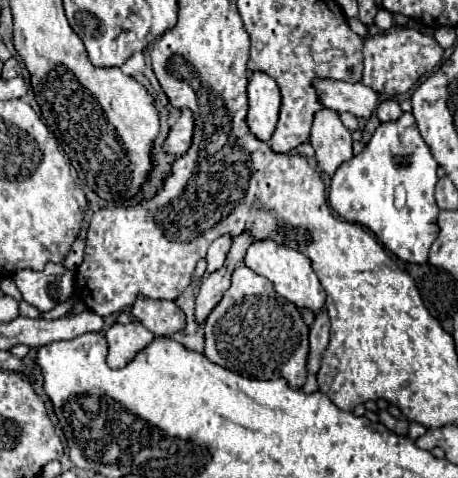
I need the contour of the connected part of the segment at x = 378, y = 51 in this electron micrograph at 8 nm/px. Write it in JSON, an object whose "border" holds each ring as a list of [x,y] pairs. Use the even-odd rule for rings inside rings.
{"border":[[[392,26],[382,34],[372,34],[364,38],[364,76],[362,84],[382,92],[382,96],[398,96],[408,92],[424,74],[432,72],[442,60],[442,46],[428,34],[414,28]]]}

